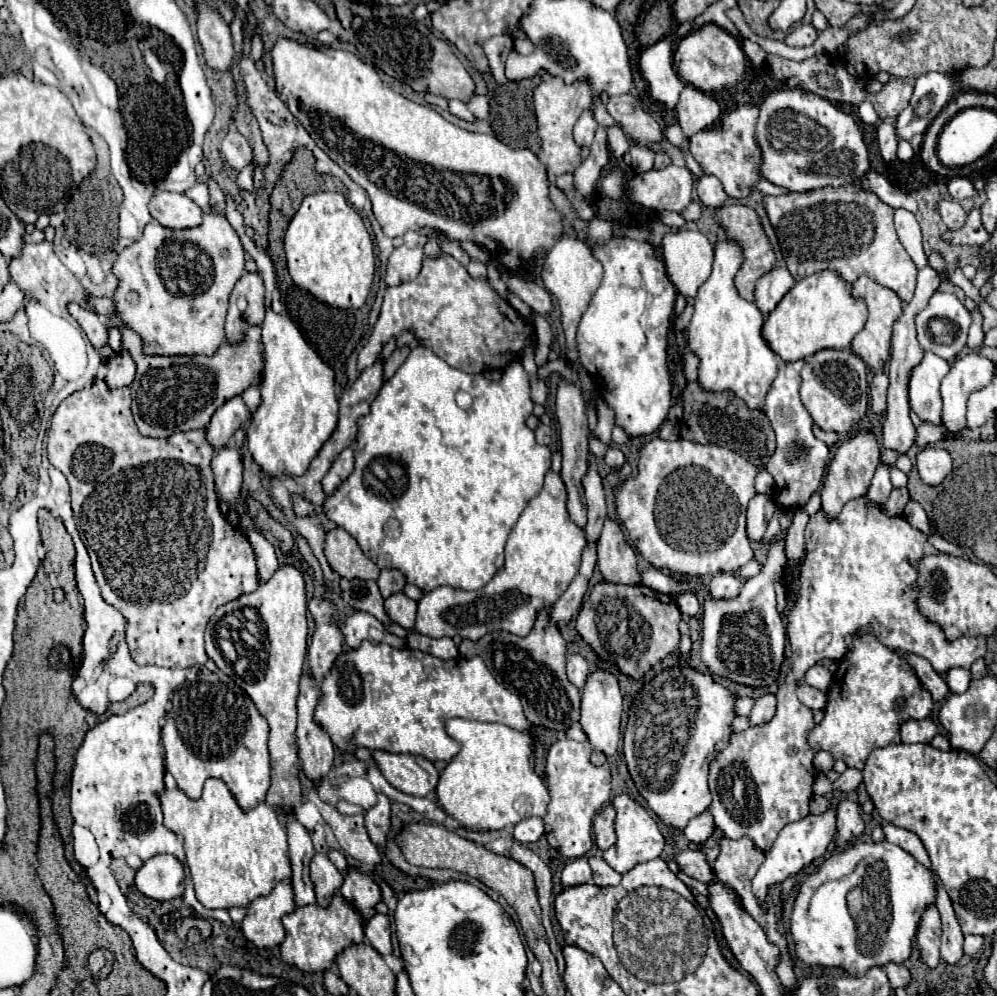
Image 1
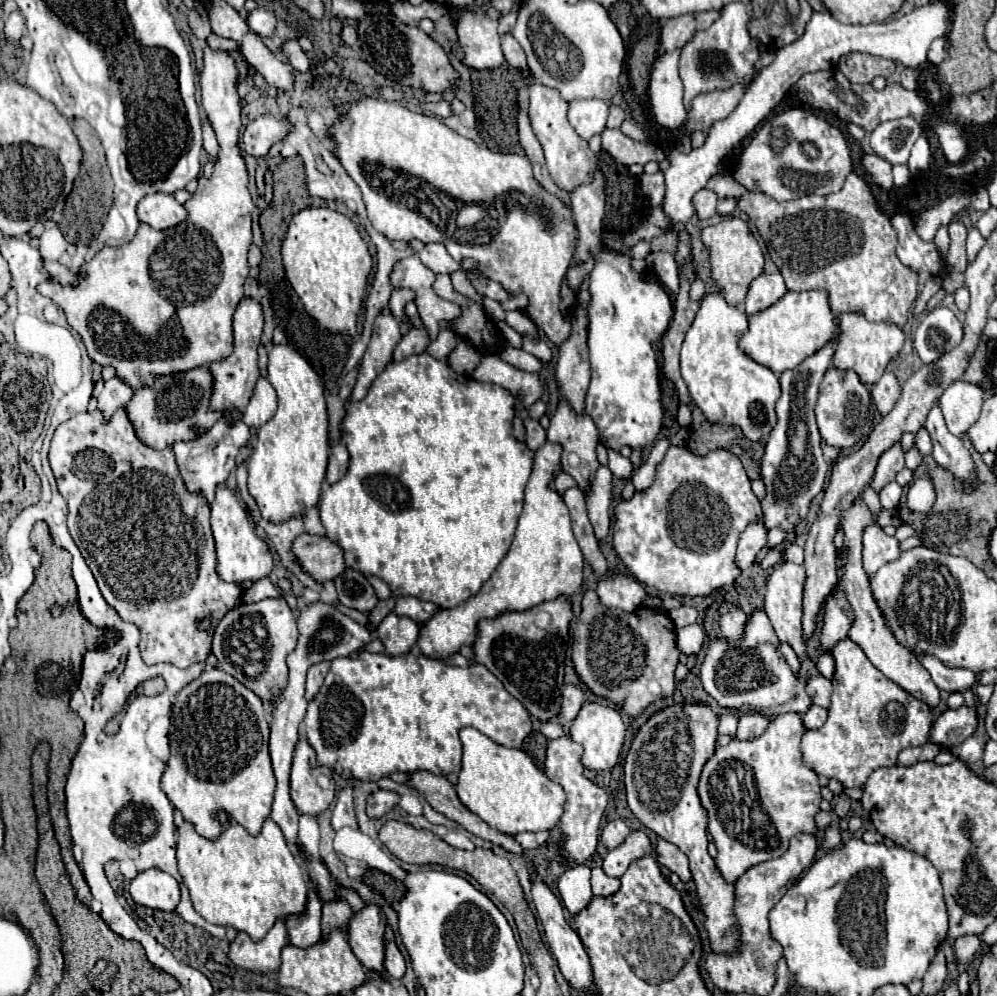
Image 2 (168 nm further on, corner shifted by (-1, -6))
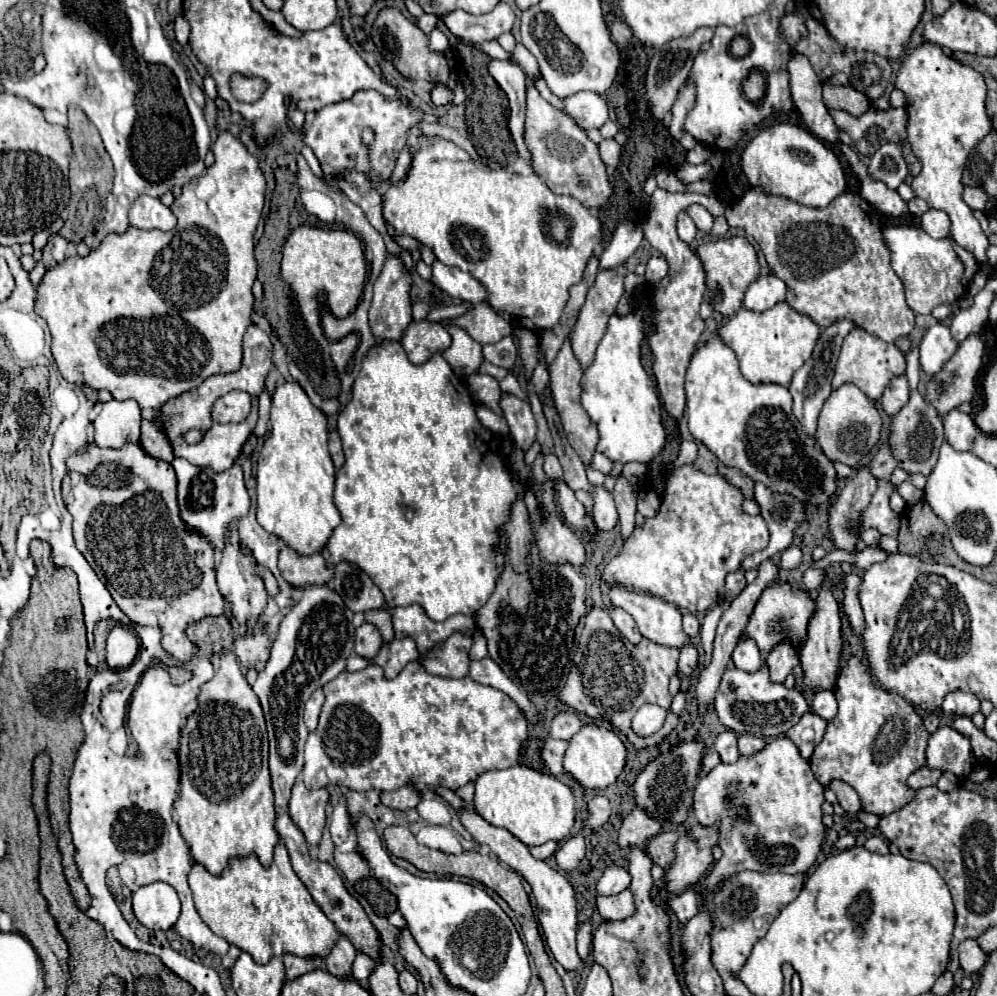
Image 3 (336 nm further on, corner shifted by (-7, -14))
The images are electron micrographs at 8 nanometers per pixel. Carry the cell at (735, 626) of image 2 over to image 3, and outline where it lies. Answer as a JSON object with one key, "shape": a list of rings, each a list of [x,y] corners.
{"shape":[[[744,638],[738,642],[738,646],[732,652],[732,662],[736,668],[752,672],[758,670],[762,664],[762,656],[760,656],[760,648],[752,638]]]}

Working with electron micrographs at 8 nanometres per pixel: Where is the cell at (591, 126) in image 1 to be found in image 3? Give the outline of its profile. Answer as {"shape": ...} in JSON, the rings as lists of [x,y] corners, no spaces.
{"shape":[[[580,92],[580,94],[574,94],[572,98],[566,98],[564,110],[568,112],[568,116],[574,118],[574,122],[582,130],[588,130],[588,128],[600,130],[610,120],[610,110],[606,100],[592,92]]]}

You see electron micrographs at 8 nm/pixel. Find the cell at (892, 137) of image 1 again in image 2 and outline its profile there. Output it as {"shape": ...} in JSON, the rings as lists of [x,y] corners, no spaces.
{"shape":[[[864,154],[862,166],[866,168],[866,172],[870,174],[874,184],[878,184],[884,190],[892,188],[892,166],[886,160],[878,158],[876,154]]]}

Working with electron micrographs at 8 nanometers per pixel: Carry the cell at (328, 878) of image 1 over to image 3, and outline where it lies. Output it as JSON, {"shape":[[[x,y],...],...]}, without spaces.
{"shape":[[[342,934],[342,936],[338,938],[338,942],[332,946],[330,954],[324,958],[324,968],[326,968],[330,974],[336,974],[336,976],[350,974],[350,972],[352,972],[354,956],[356,956],[354,944],[350,942],[350,938],[348,938],[346,934]]]}

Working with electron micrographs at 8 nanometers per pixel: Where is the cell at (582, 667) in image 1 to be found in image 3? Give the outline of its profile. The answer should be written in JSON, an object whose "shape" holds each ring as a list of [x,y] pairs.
{"shape":[[[564,710],[554,716],[550,726],[550,738],[570,740],[580,728],[582,728],[582,720],[578,718],[578,714],[574,710]]]}

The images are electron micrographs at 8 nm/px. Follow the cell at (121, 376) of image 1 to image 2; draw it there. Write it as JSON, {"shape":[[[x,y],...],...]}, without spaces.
{"shape":[[[114,376],[112,380],[104,382],[102,388],[98,390],[96,394],[96,400],[98,400],[98,410],[102,412],[102,416],[106,420],[112,418],[112,414],[118,410],[118,408],[124,408],[128,404],[128,400],[132,398],[132,388],[128,384],[124,384],[118,376]]]}

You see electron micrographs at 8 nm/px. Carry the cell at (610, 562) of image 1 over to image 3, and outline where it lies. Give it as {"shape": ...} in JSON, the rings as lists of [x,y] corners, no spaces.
{"shape":[[[614,606],[614,608],[610,608],[608,612],[610,612],[610,616],[612,616],[612,620],[614,620],[616,628],[618,628],[618,630],[620,630],[620,632],[622,632],[622,634],[632,642],[632,644],[640,642],[642,634],[638,632],[638,626],[636,626],[634,618],[632,618],[626,610],[622,610],[622,608]]]}

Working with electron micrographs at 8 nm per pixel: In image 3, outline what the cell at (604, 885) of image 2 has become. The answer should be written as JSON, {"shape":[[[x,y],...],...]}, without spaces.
{"shape":[[[622,890],[620,894],[614,894],[614,896],[598,896],[596,906],[604,920],[624,920],[632,916],[632,910],[634,910],[632,892]]]}

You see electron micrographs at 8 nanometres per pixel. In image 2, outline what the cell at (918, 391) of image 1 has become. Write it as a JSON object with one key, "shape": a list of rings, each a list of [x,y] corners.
{"shape":[[[938,406],[930,410],[924,426],[930,432],[932,442],[934,442],[934,452],[932,452],[934,462],[940,468],[948,470],[954,480],[960,480],[962,494],[974,492],[978,488],[978,478],[976,478],[976,466],[974,466],[972,452],[962,444],[960,438],[948,432]]]}

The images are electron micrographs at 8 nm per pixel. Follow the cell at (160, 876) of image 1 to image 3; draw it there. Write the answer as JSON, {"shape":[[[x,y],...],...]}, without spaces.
{"shape":[[[152,882],[134,892],[132,908],[146,928],[168,930],[180,916],[180,898],[170,884]]]}

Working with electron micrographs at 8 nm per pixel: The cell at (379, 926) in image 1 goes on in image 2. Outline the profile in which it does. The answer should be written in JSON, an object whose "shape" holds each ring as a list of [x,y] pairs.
{"shape":[[[386,942],[386,972],[390,978],[400,980],[406,974],[406,960],[394,942]]]}

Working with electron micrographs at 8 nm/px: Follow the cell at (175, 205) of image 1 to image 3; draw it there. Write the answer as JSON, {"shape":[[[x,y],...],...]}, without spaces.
{"shape":[[[140,196],[130,210],[130,224],[140,230],[172,230],[176,226],[176,216],[162,200],[152,196]]]}

